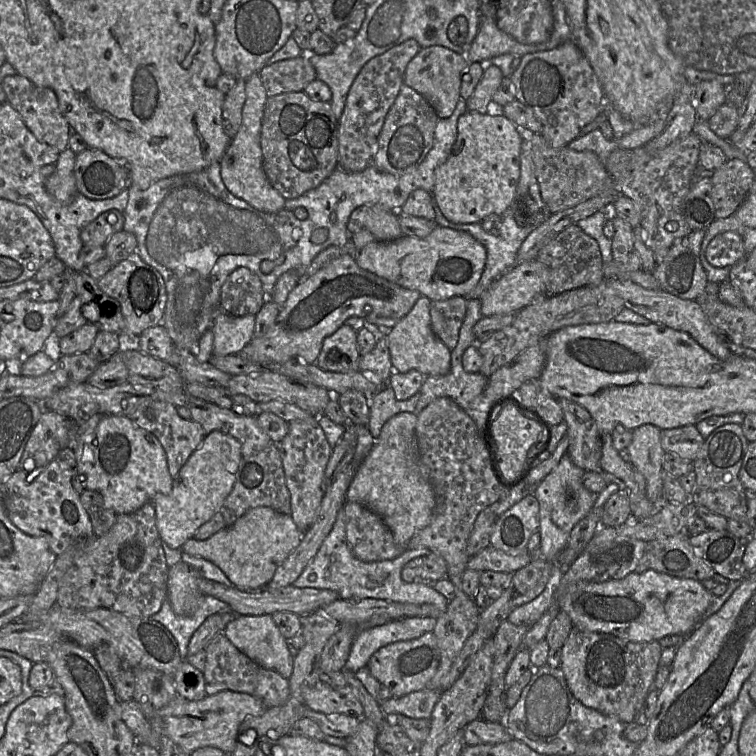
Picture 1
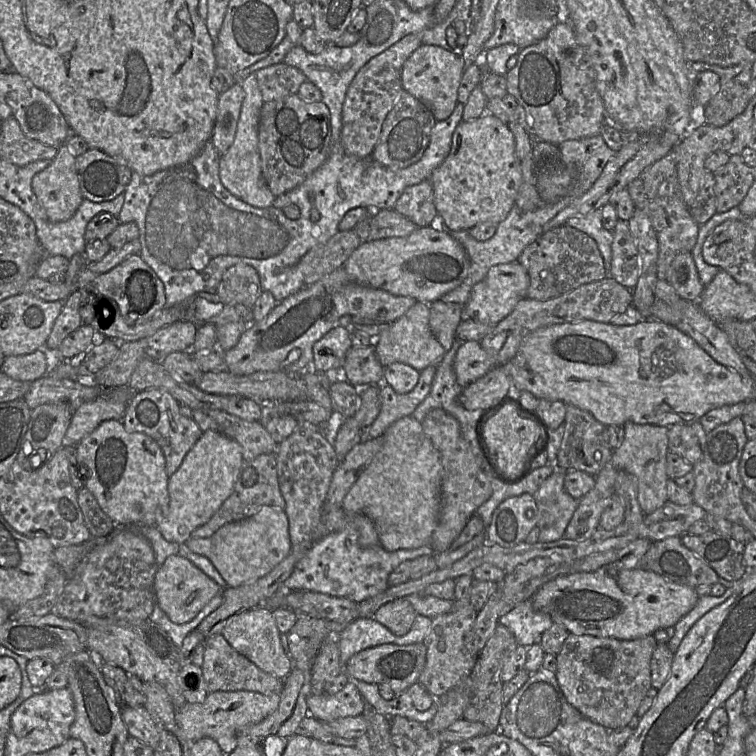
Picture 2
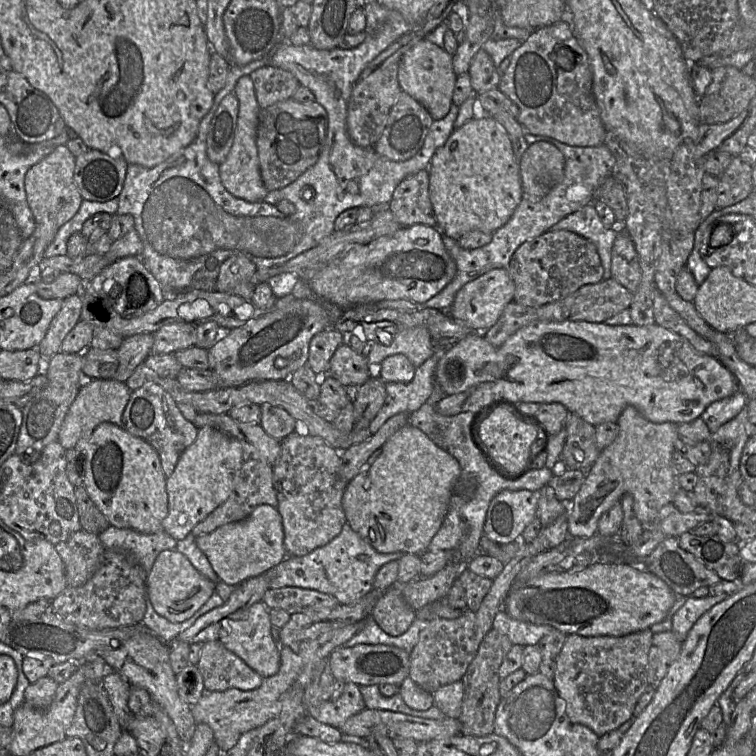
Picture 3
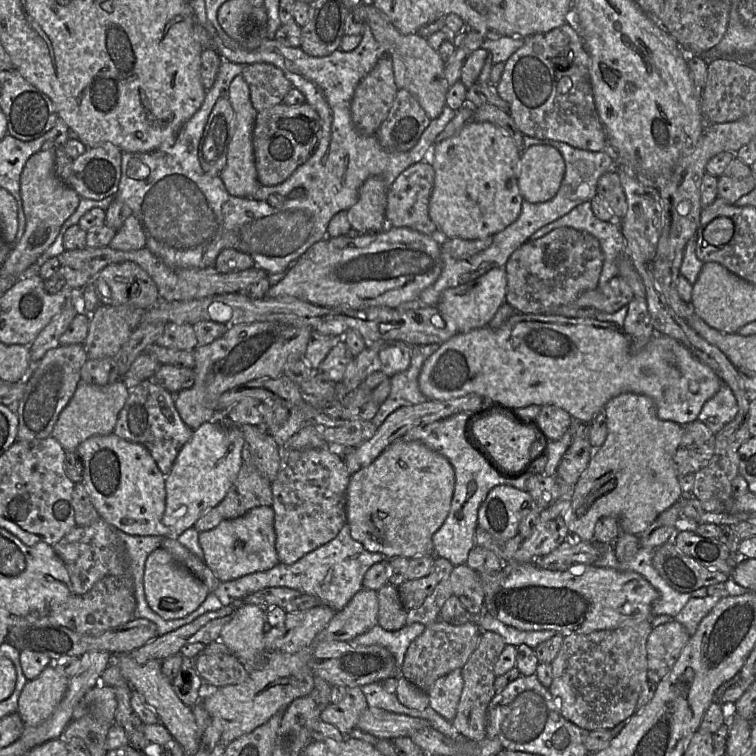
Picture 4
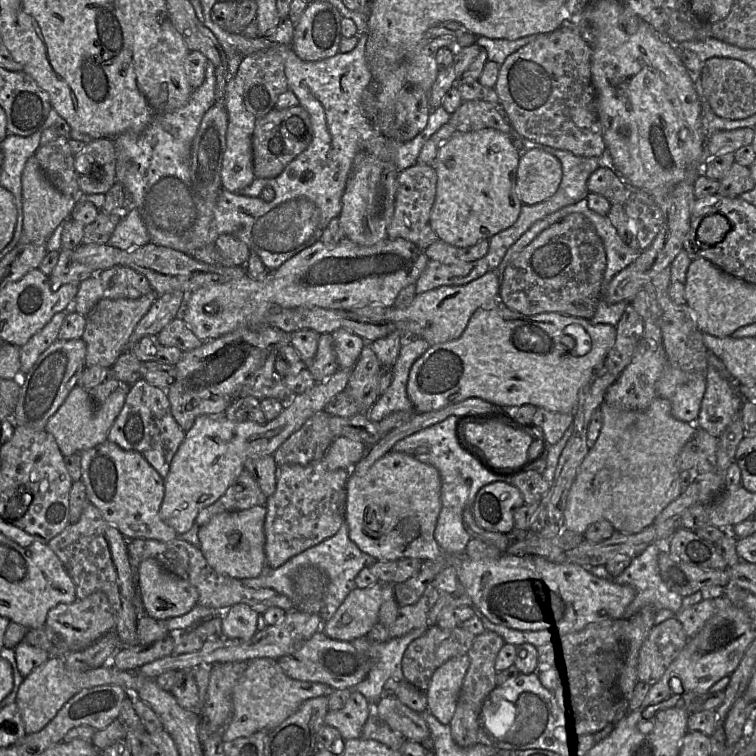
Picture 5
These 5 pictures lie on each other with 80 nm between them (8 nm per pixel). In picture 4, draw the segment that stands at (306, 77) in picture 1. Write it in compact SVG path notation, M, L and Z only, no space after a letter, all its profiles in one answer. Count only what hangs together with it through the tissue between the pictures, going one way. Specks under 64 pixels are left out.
M270 63L245 65L241 75L249 86L250 100L257 112L281 103L293 88L284 72Z

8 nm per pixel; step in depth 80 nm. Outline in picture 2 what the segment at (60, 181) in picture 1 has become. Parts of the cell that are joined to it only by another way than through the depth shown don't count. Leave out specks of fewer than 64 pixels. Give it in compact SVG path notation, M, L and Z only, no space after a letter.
M64 144L51 164L32 179L32 190L51 222L69 220L83 201L75 159Z

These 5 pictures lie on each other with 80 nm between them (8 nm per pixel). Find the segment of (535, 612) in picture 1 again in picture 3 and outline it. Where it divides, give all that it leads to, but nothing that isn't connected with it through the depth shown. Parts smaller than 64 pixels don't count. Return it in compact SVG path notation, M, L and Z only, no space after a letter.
M500 610L493 620L492 629L505 634L512 644L526 646L536 645L543 636L551 633L554 627L519 621Z

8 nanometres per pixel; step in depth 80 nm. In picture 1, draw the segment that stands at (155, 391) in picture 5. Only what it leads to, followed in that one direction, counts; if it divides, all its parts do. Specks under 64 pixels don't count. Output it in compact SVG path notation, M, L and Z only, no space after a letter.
M144 400L132 414L127 416L134 424L154 434L160 441L166 453L169 473L173 479L206 435L198 422L183 419L179 416L177 407L168 402Z

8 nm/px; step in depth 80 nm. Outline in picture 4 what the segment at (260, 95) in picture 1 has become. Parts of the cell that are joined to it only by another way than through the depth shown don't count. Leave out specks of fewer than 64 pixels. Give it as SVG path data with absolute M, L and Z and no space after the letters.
M241 74L232 80L227 98L235 113L235 127L228 146L227 162L219 175L230 195L240 198L252 198L261 186L257 178L252 140L258 112L251 103L249 86Z

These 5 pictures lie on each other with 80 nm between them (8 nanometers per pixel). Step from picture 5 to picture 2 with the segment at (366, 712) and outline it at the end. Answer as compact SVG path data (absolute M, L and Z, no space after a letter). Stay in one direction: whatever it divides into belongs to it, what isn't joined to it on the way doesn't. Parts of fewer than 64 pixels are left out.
M353 681L333 695L310 693L306 704L309 715L322 723L362 715L364 709L364 700Z

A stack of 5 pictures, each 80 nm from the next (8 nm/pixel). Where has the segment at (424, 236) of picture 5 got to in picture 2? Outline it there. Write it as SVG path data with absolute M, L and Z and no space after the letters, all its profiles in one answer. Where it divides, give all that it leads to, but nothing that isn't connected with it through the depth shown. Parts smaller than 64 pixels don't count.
M430 180L406 187L393 209L418 227L429 226L439 219Z

